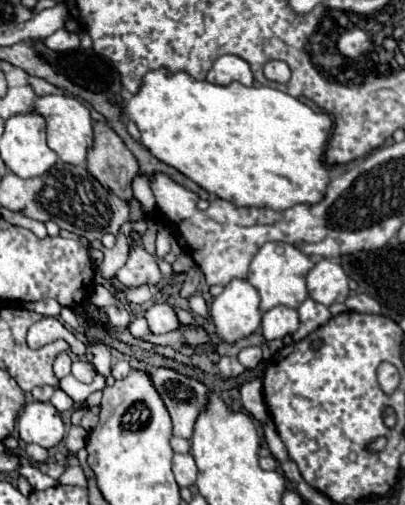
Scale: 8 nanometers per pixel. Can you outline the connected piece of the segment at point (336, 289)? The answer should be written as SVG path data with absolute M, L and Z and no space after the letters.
M322 259L312 267L306 275L306 285L310 297L326 307L332 303L344 303L350 295L346 271L340 263L330 259Z

